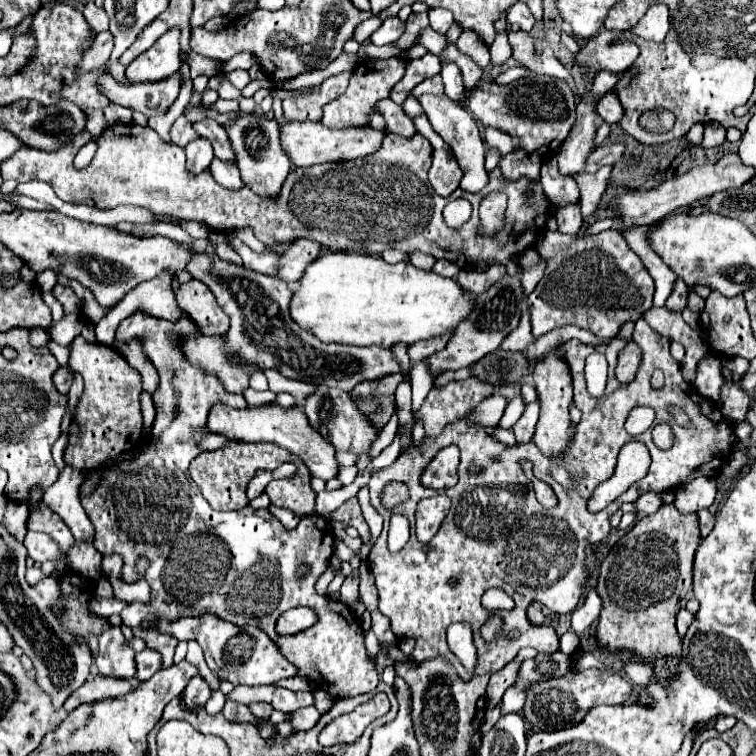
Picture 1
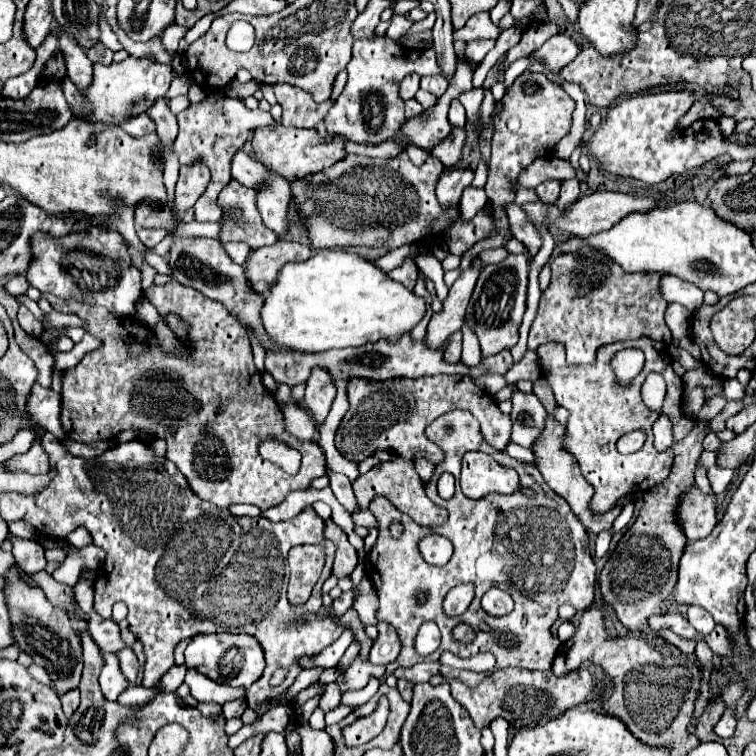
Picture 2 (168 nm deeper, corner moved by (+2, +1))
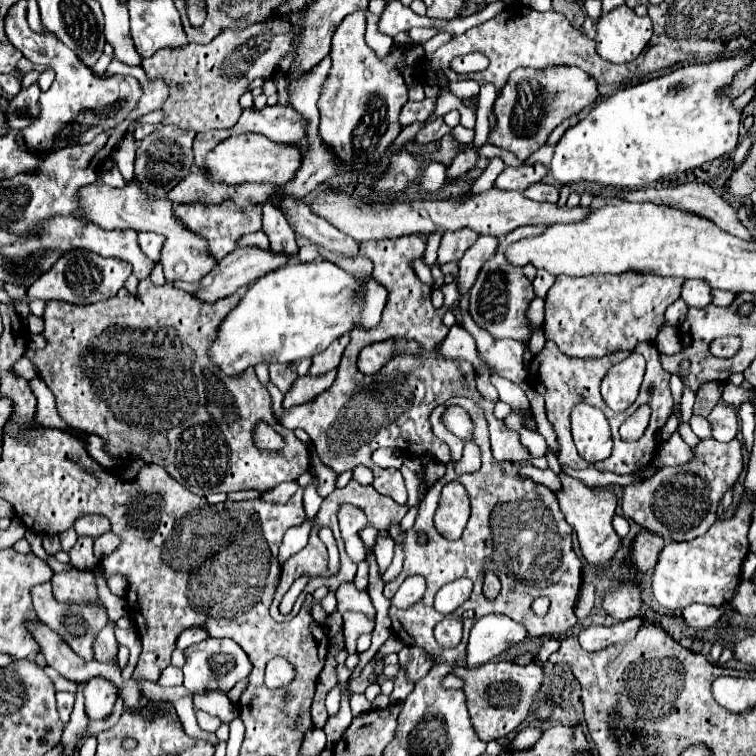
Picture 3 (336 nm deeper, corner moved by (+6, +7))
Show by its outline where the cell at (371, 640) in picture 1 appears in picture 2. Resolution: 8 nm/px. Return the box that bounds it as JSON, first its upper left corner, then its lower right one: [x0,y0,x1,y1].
[341,678,379,706]

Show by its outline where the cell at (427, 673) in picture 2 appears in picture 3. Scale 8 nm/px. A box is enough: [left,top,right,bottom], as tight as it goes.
[453,660,545,742]

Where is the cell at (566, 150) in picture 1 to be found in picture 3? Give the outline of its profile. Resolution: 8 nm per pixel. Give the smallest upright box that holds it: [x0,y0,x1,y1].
[523,182,559,204]

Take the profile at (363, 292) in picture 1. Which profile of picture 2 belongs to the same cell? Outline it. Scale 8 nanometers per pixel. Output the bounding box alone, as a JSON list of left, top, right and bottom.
[263,250,427,352]

